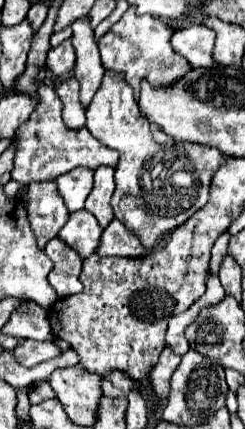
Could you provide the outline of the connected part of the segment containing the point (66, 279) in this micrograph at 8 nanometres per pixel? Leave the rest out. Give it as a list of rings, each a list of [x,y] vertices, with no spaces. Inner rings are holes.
[[[60,239],[48,241],[44,251],[54,261],[54,269],[50,271],[48,281],[56,289],[56,293],[60,297],[68,297],[68,295],[80,293],[84,289],[84,285],[80,281],[82,257],[78,255],[78,251],[68,247]]]

